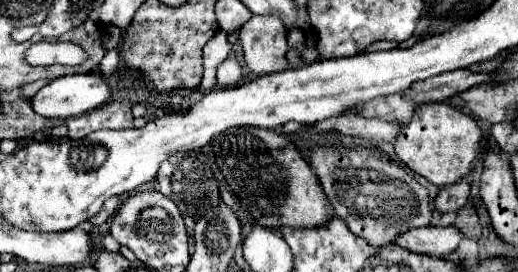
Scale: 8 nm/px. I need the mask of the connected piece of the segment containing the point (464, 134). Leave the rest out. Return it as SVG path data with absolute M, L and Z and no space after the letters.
M447 103L423 105L415 111L409 125L403 127L395 141L397 157L417 175L437 187L447 187L469 175L481 151L481 129L475 119Z

